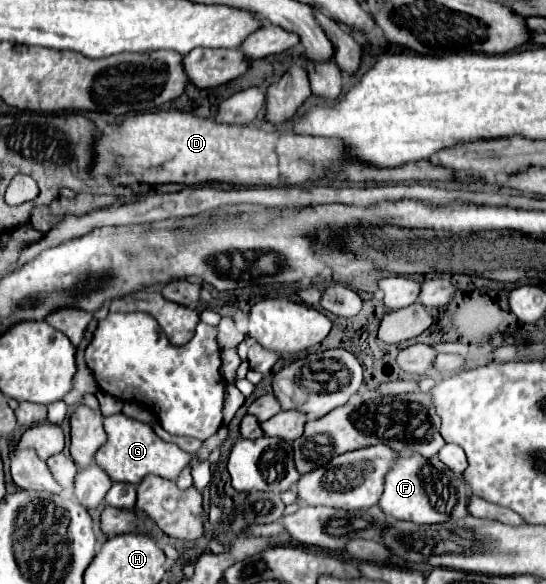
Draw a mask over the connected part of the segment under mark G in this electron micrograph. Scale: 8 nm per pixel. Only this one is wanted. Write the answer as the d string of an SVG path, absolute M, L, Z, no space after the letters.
M113 414L103 420L105 432L109 436L107 444L101 446L95 454L95 462L109 474L113 482L129 482L139 484L147 474L155 474L167 480L177 480L179 472L187 466L189 454L185 454L179 446L163 442L147 424L127 418L125 414Z

